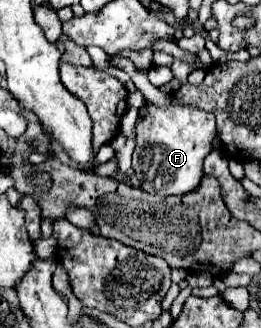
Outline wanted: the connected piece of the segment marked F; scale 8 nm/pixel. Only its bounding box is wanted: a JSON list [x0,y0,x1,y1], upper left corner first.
[132,103,216,195]

